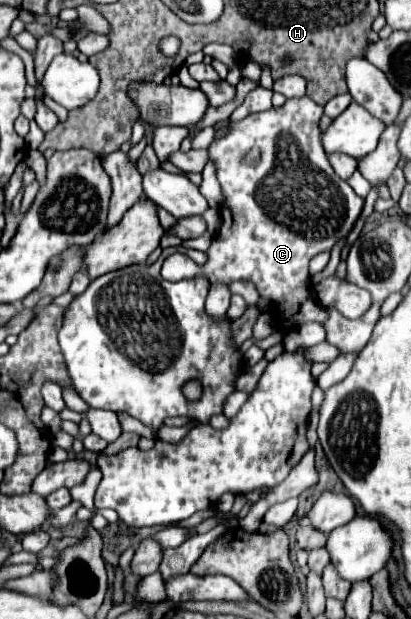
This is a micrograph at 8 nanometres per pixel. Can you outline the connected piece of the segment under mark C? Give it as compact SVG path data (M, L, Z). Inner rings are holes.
M310 97L290 99L278 109L268 109L264 113L252 113L238 123L228 123L230 131L226 137L210 145L210 157L216 161L216 175L224 193L222 207L222 229L214 237L204 267L186 265L180 253L166 257L162 265L162 277L166 281L190 279L192 275L206 275L210 283L232 283L248 279L258 287L258 293L264 299L280 303L280 313L286 321L286 329L300 327L308 321L324 323L326 309L320 307L314 299L312 287L308 283L308 263L320 251L332 251L332 247L344 239L354 223L358 221L364 199L354 193L354 189L336 175L328 155L320 141L320 117L324 107L314 103Z

